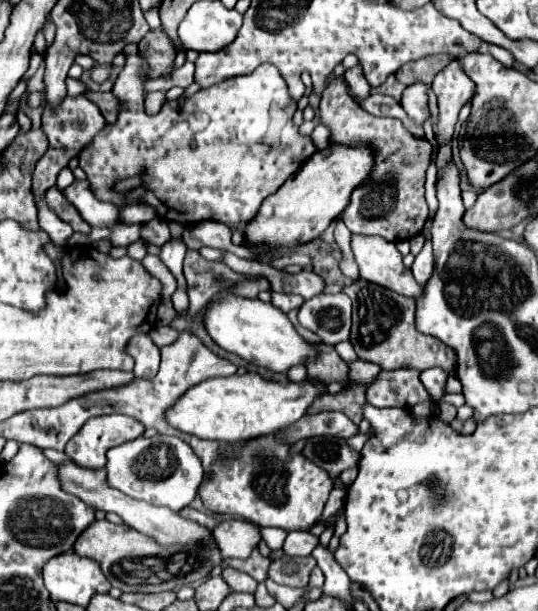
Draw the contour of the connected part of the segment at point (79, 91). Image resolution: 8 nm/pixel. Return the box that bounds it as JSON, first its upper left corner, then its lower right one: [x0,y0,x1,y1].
[67,79,89,95]

